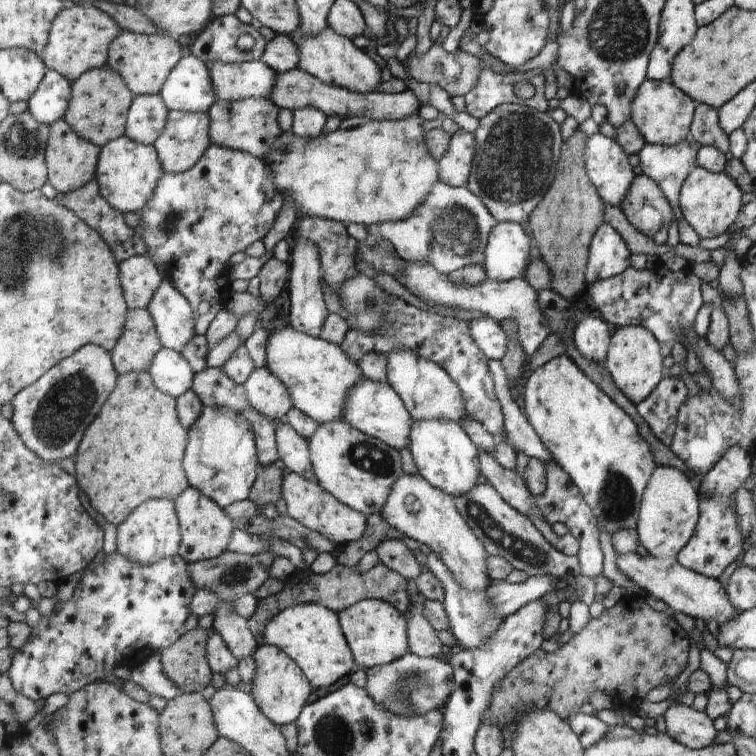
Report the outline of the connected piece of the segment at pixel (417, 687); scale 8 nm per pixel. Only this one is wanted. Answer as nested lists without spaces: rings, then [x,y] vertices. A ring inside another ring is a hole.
[[[410,650],[387,665],[375,666],[366,671],[367,693],[389,713],[399,717],[422,716],[431,711],[442,710],[456,690],[454,667],[450,661],[444,662],[437,657],[421,657]]]

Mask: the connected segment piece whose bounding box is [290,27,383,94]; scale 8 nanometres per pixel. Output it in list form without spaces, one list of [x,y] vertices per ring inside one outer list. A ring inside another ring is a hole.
[[[329,27],[311,37],[304,37],[303,34],[298,29],[290,35],[300,49],[298,69],[318,77],[324,84],[342,87],[353,93],[376,92],[376,86],[383,82],[380,77],[381,69],[376,62],[372,62],[362,49],[358,50],[344,35],[336,34]]]

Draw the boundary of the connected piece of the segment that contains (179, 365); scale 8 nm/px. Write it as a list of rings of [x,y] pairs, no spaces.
[[[162,348],[153,359],[151,368],[147,370],[154,383],[161,391],[182,397],[191,388],[195,372],[190,363],[178,351]]]

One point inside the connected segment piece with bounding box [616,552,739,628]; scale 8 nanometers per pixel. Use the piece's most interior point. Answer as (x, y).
(686, 592)

